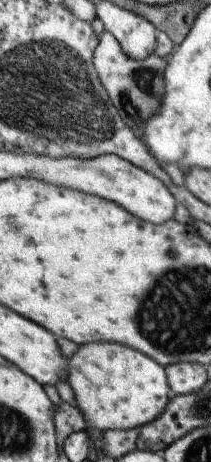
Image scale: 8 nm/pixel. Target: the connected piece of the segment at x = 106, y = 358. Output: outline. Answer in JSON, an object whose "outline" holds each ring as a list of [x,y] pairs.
{"outline":[[[108,342],[84,344],[68,359],[66,380],[85,423],[85,430],[128,430],[148,424],[164,412],[173,395],[168,388],[164,367],[144,354]]]}

